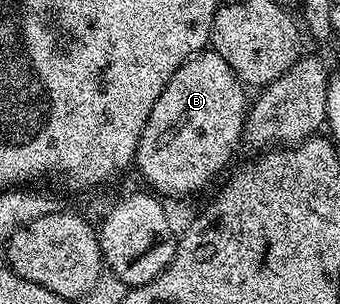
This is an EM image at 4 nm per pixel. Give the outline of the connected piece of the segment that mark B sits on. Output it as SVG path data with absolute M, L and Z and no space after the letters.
M213 52L195 54L174 73L164 92L160 92L160 100L152 104L152 112L144 124L138 145L136 170L138 166L151 191L159 195L194 194L229 164L234 149L240 146L242 128L246 124L248 97L245 92L243 82L234 75L232 68L228 68L221 56Z

